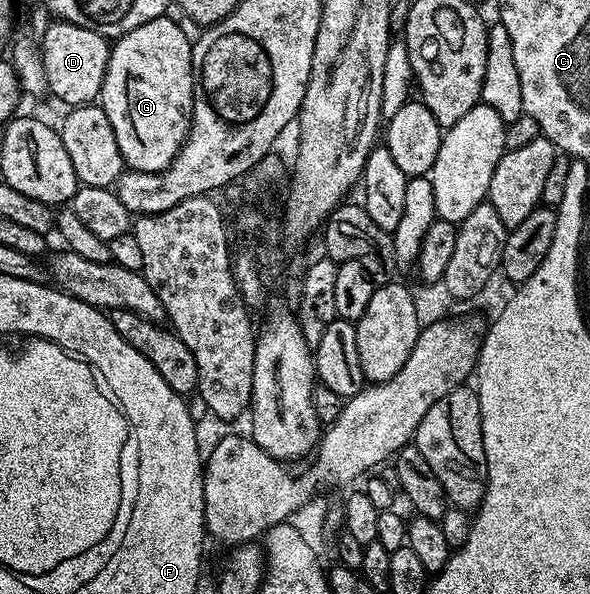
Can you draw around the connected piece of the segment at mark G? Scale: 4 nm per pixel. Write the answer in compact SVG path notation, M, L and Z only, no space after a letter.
M156 17L135 27L135 31L116 38L103 75L100 107L107 111L107 120L115 130L115 143L119 143L126 166L138 173L158 173L169 168L189 134L189 122L193 116L193 41L171 17Z

